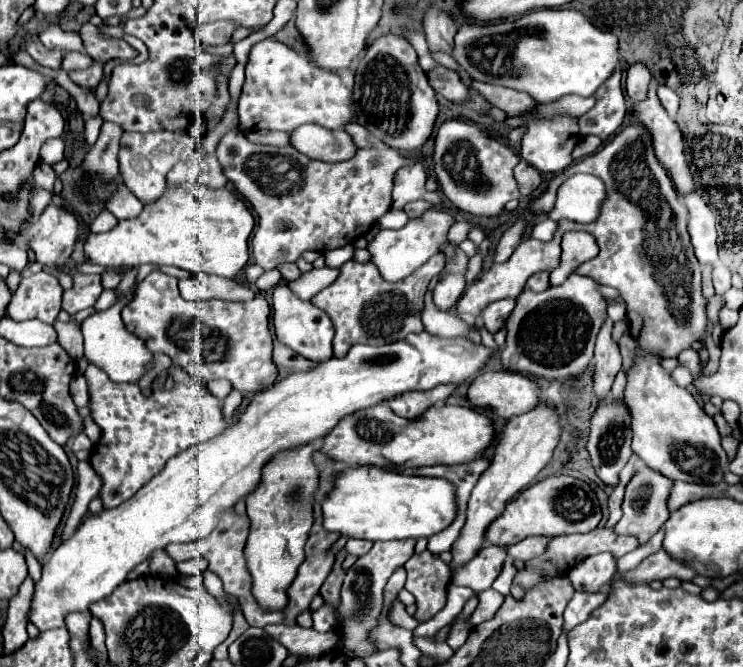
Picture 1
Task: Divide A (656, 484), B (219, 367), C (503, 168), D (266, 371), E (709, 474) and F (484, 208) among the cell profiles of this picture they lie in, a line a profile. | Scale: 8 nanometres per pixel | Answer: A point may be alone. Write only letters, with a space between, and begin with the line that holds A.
A
B D
C F
E

